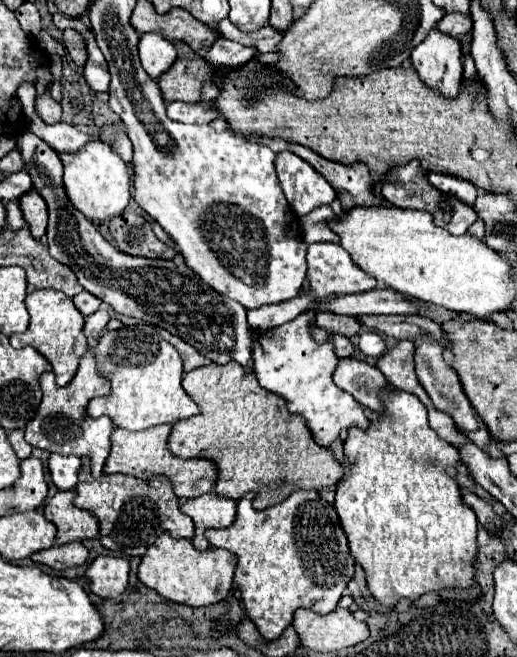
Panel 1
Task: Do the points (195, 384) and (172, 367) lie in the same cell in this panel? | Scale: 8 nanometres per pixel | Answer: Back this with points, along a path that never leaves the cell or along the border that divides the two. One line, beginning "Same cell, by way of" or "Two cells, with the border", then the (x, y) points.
Two cells, with the border (172, 425), (200, 413), (198, 405), (182, 388), (182, 380), (185, 373)

